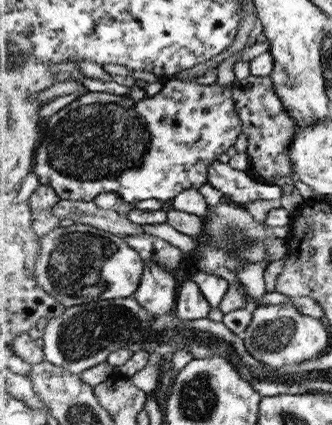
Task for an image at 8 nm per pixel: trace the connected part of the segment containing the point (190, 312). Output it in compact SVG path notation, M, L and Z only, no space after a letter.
M192 280L186 281L180 287L177 298L176 311L181 315L182 320L198 320L206 318L212 312L212 304L202 294L200 286Z

